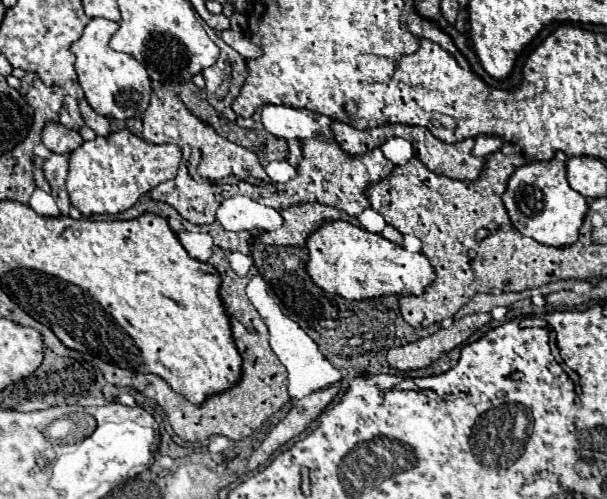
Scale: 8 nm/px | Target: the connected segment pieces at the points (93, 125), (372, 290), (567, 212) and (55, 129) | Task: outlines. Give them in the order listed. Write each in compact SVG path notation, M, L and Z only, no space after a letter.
M85 98L79 100L79 110L81 110L81 116L83 116L85 124L87 124L97 136L109 136L109 134L111 134L109 120L107 120L105 116L99 116L95 110L91 110L91 106L87 104Z
M325 222L307 240L309 262L307 272L313 282L331 294L347 300L367 300L381 296L421 296L435 280L435 268L423 252L407 252L385 240L381 234L371 234L349 222Z
M557 152L551 160L529 162L515 170L503 194L503 202L511 216L513 226L523 236L529 236L541 244L557 248L571 246L573 242L577 242L577 230L583 224L583 218L589 210L587 198L567 184L565 164L567 156L563 152Z
M47 124L43 130L43 144L55 154L71 154L83 144L79 132L67 130L61 124Z

